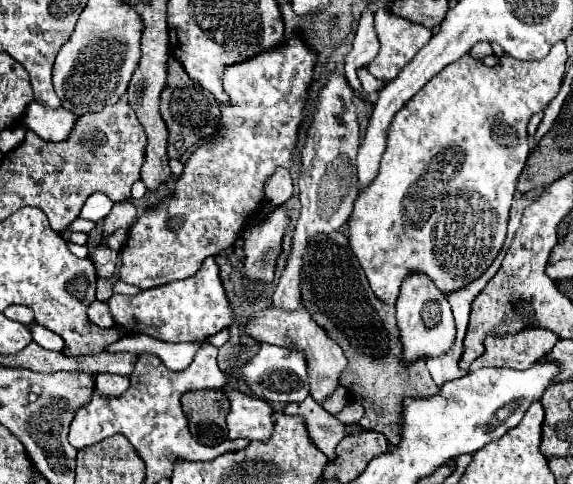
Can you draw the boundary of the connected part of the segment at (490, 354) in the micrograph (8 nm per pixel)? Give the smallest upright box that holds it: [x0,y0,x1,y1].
[469,322,557,370]

